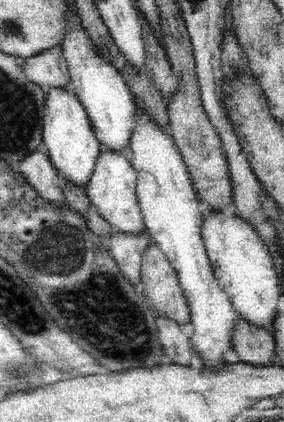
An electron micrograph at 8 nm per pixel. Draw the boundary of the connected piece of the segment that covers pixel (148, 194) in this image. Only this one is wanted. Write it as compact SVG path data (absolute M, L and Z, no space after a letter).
M133 97L133 104L134 125L127 149L133 153L131 161L137 170L138 205L146 229L151 234L151 241L160 247L177 271L189 302L191 323L195 327L191 341L202 365L221 367L226 363L224 352L233 347L231 337L237 312L229 296L219 287L206 255L201 234L204 205L197 199L187 164L183 161L169 126L158 123L154 113L150 113L142 101L136 101L136 97Z

